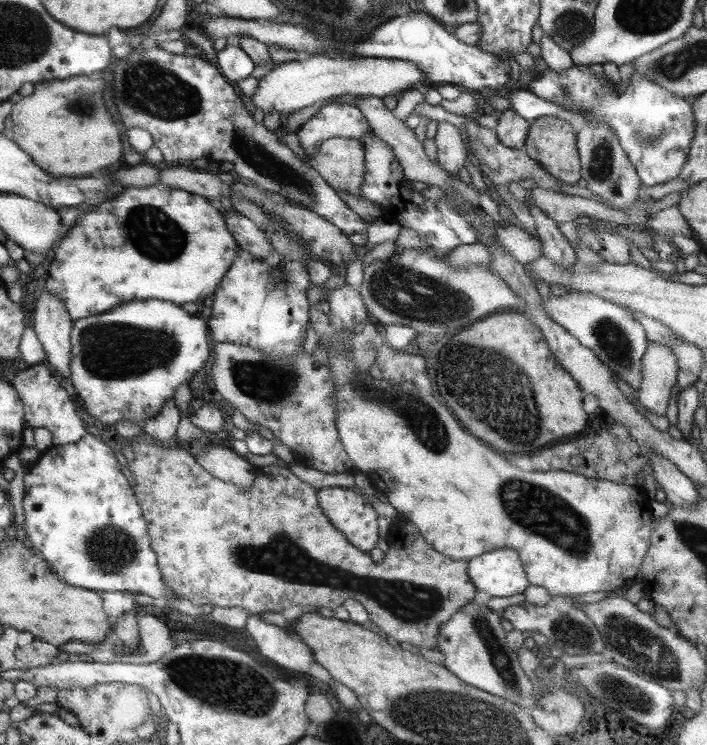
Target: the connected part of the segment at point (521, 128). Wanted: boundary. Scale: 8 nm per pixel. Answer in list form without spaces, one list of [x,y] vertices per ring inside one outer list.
[[[511,109],[496,114],[497,125],[494,128],[496,137],[506,147],[525,149],[528,122]]]

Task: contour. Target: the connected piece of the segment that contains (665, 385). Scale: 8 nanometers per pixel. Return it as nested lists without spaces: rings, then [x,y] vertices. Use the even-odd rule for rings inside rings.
[[[649,342],[641,358],[642,384],[637,400],[643,408],[657,416],[664,416],[671,387],[676,381],[675,354],[664,344]]]

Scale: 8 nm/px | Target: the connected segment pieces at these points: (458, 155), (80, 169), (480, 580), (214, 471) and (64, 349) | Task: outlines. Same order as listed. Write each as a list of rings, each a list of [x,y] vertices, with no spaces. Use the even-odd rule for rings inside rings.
[[[437,121],[432,138],[436,144],[436,160],[450,177],[458,177],[457,170],[465,165],[467,145],[459,135],[459,127],[446,121]]]
[[[87,76],[34,83],[33,93],[21,97],[10,114],[14,122],[14,141],[18,142],[21,148],[29,150],[29,154],[33,154],[33,158],[37,158],[37,162],[55,178],[89,176],[99,168],[111,166],[121,158],[121,138],[115,122],[111,120],[107,108],[103,106],[103,86],[105,82],[101,78],[87,78]]]
[[[499,548],[467,562],[467,573],[476,590],[489,596],[521,594],[529,586],[517,551]]]
[[[200,442],[190,447],[194,459],[209,475],[223,482],[231,482],[240,488],[249,488],[254,482],[251,465],[231,449],[209,447],[201,449]]]
[[[44,287],[41,297],[36,301],[33,323],[39,340],[44,344],[45,364],[60,381],[71,381],[70,356],[72,354],[70,352],[72,352],[71,330],[73,322],[60,299],[49,294],[44,290]]]

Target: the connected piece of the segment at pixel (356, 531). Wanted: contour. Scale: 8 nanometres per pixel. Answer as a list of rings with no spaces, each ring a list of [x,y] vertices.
[[[322,487],[316,490],[318,506],[328,517],[328,521],[336,527],[337,531],[345,536],[357,550],[369,552],[377,542],[377,514],[365,502],[365,498],[351,492],[351,488]]]

